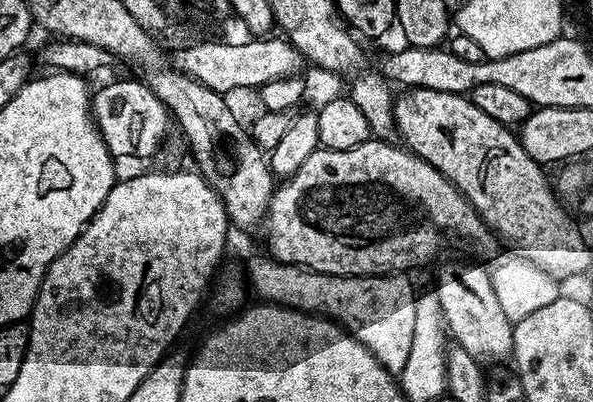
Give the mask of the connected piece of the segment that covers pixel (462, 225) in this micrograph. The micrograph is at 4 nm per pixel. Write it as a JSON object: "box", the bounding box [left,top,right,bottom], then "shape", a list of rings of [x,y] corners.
{"box":[264,137,499,275],"shape":[[[373,137],[366,140],[365,143],[356,145],[347,151],[327,151],[319,149],[296,169],[288,179],[283,179],[274,188],[274,196],[270,198],[270,204],[266,210],[264,228],[266,227],[266,247],[273,258],[279,263],[294,263],[298,267],[306,267],[309,271],[319,271],[325,275],[389,275],[391,273],[409,272],[409,267],[418,267],[421,263],[426,263],[429,259],[437,257],[441,251],[454,250],[458,257],[469,257],[474,261],[486,261],[482,259],[499,258],[498,243],[499,238],[495,232],[486,224],[486,220],[479,215],[476,208],[465,199],[449,183],[443,175],[432,165],[428,165],[421,157],[411,154],[405,146],[395,145],[393,142],[385,139],[375,139]]]}

